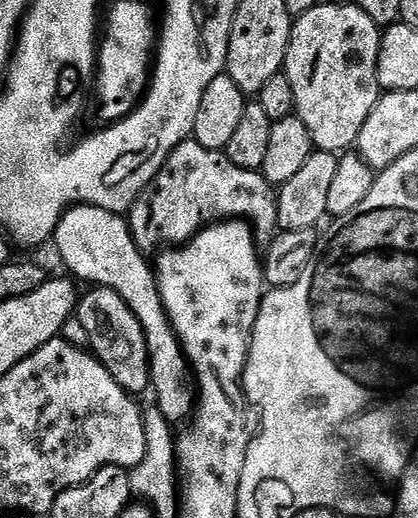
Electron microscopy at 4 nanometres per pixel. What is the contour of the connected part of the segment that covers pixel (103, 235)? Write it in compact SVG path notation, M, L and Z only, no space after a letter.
M79 204L62 213L62 221L52 237L53 243L58 243L58 252L66 263L66 268L71 277L79 281L87 280L87 285L100 288L111 288L118 292L120 298L136 314L140 326L144 330L144 338L150 355L150 383L152 396L155 396L156 406L162 411L170 422L176 420L189 421L196 411L196 385L190 370L190 363L186 361L186 355L182 352L182 344L174 332L173 326L166 313L164 302L160 298L160 290L156 279L155 269L142 257L130 228L125 224L123 217L116 212L109 212L103 208L91 208L89 204Z

